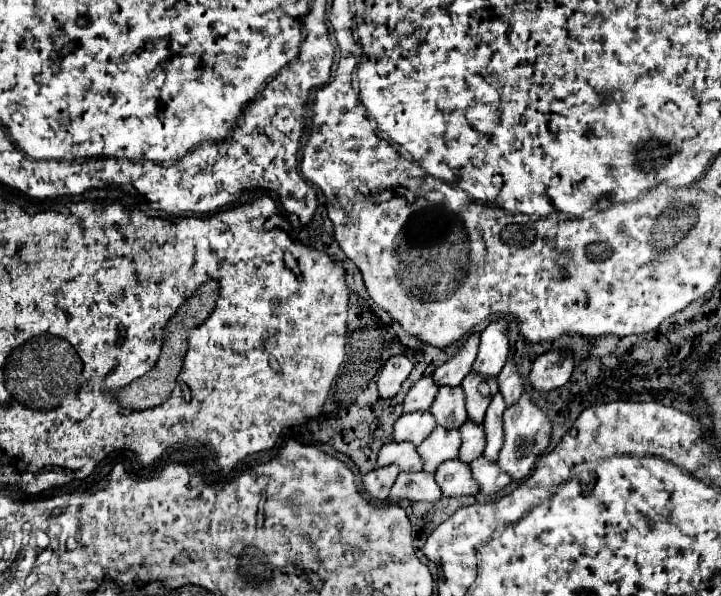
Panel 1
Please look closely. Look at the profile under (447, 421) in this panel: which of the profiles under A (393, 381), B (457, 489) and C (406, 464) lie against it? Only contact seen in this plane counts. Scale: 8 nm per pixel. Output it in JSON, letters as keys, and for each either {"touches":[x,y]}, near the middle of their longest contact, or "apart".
{"A":"apart","B":"apart","C":"apart"}

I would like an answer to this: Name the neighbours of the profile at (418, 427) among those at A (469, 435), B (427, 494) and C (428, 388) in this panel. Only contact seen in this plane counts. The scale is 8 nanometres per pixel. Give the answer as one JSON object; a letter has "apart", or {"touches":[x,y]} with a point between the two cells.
{"A":"apart","B":"apart","C":{"touches":[415,410]}}

